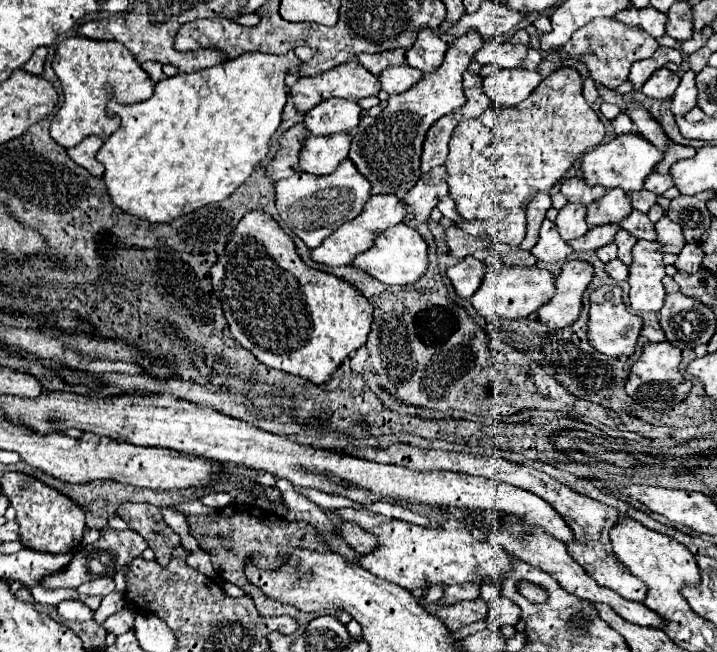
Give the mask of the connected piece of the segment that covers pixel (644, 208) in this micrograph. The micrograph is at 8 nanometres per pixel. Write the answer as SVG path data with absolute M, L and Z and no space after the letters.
M638 190L638 192L632 192L630 194L630 202L632 202L632 208L634 210L640 210L640 212L646 214L656 204L656 194L654 192Z

